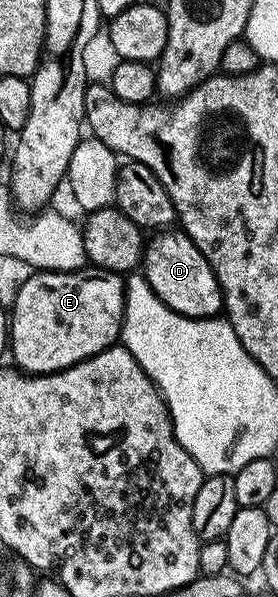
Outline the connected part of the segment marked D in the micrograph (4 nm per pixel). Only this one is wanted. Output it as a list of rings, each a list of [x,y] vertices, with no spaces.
[[[163,230],[146,241],[141,274],[149,282],[153,294],[177,314],[196,318],[215,318],[224,311],[223,291],[201,250],[182,230]]]

